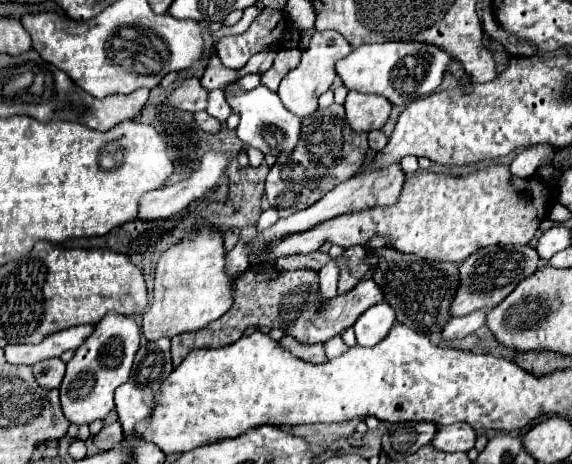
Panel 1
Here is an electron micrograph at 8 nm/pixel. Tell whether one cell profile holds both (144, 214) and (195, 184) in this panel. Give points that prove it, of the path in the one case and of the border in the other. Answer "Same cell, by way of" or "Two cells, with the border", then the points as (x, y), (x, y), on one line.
Same cell, by way of (195, 185)

